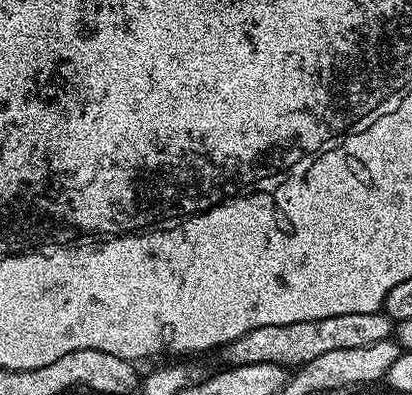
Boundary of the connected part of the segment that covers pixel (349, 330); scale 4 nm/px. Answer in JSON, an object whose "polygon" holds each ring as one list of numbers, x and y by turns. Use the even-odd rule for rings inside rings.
{"polygon":[[358,313,357,315,329,315,329,319,305,319,305,323,285,323,281,327,257,327,218,350,217,356,224,366,248,365,249,363,277,363,284,367,298,367,309,364,328,351,341,351,352,347,369,347,369,343,381,343,393,333,393,322,386,313]]}

